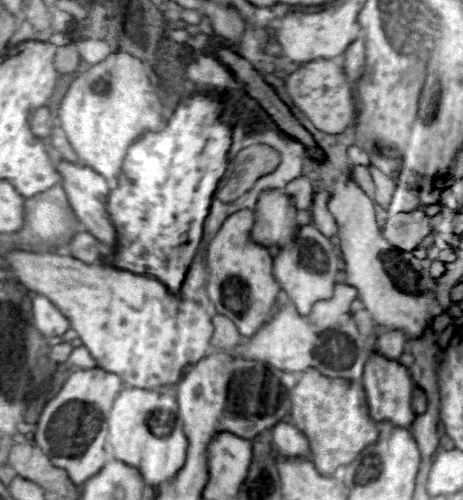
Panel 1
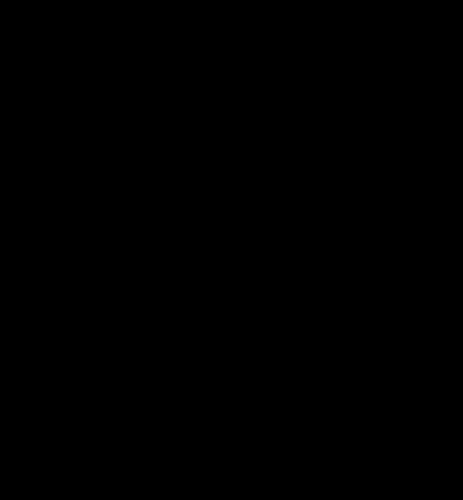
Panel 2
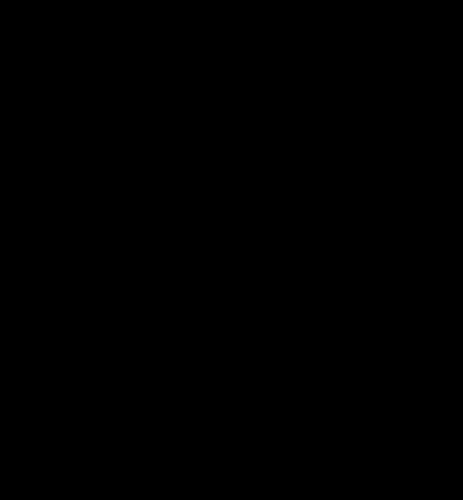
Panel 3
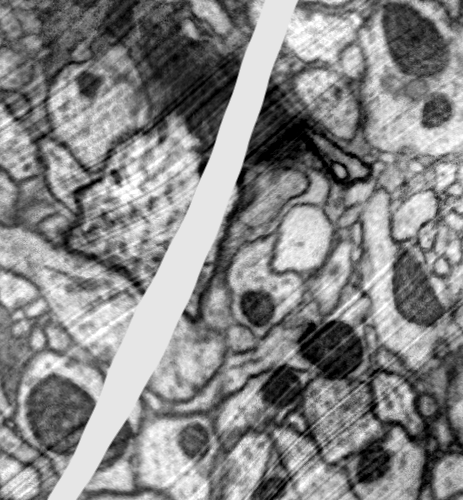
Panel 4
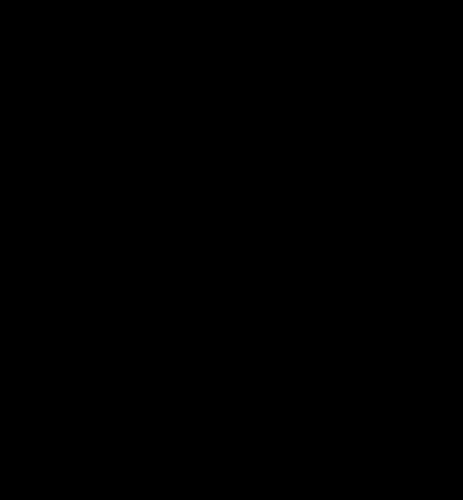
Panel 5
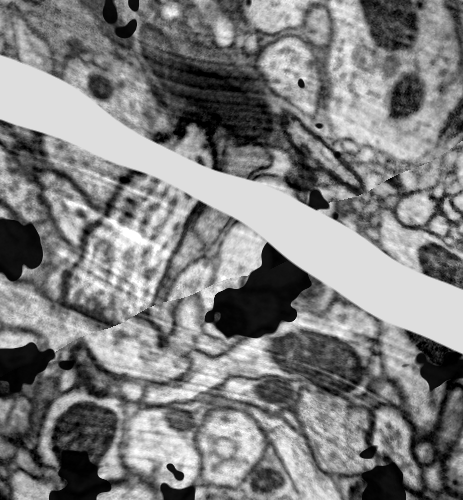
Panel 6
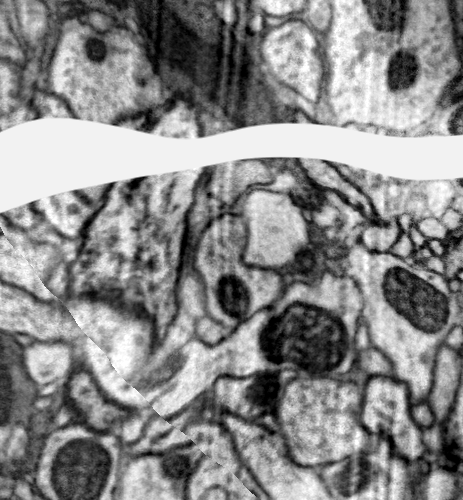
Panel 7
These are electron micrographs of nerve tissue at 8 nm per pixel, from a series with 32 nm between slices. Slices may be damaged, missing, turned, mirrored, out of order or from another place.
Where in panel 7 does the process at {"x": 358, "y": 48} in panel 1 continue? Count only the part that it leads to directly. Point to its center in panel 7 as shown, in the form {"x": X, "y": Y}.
{"x": 319, "y": 13}

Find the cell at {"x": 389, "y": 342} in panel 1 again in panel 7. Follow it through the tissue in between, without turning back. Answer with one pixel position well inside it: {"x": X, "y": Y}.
{"x": 372, "y": 362}

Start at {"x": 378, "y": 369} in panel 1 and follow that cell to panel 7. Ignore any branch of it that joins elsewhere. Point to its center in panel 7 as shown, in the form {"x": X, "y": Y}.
{"x": 386, "y": 406}

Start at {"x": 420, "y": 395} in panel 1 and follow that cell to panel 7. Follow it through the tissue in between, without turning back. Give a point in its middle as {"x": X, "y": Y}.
{"x": 422, "y": 414}

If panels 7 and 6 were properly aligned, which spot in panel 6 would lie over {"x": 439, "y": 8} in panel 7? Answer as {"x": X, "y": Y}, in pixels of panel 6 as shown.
{"x": 447, "y": 28}

